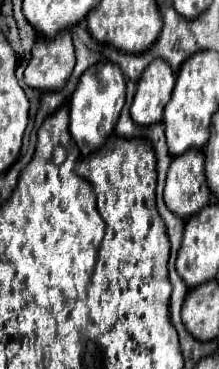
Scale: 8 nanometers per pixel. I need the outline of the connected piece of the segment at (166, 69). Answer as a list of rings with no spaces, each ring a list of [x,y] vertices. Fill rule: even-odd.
[[[152,61],[138,81],[134,103],[130,107],[132,121],[140,127],[162,121],[164,105],[170,101],[174,83],[176,77],[170,65],[166,65],[166,61]]]

